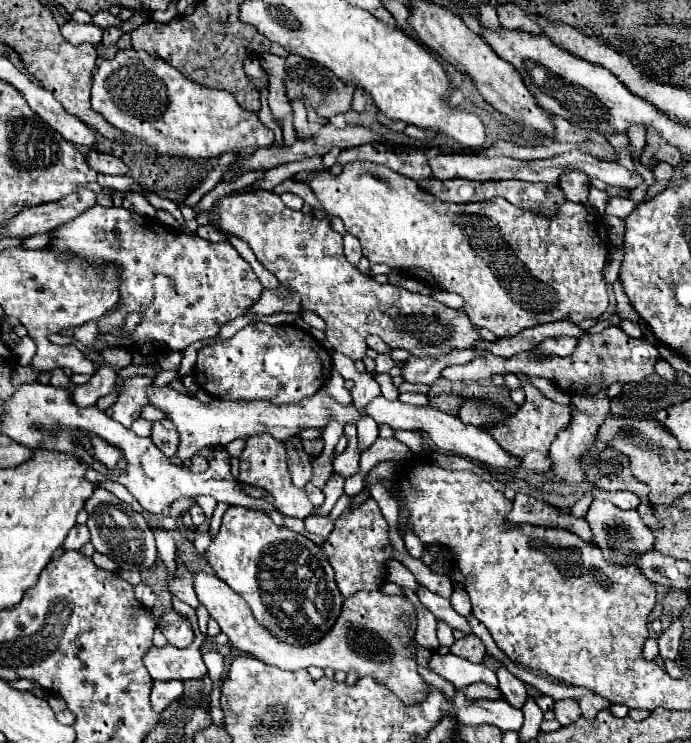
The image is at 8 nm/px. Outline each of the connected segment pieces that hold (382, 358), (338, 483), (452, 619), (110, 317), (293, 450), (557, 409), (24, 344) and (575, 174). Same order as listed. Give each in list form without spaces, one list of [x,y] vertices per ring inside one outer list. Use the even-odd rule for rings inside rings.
[[[379,355],[377,359],[375,359],[375,363],[377,363],[377,367],[375,367],[375,373],[389,373],[389,369],[391,367],[403,367],[405,363],[403,361],[393,361],[389,355]]]
[[[333,474],[327,481],[323,492],[327,492],[327,497],[323,505],[315,507],[313,513],[319,513],[319,515],[328,515],[333,509],[334,505],[344,493],[345,479],[338,475]]]
[[[419,587],[417,597],[419,597],[419,601],[421,601],[437,619],[449,623],[453,629],[461,629],[465,635],[471,633],[469,623],[465,621],[465,617],[459,615],[457,611],[453,611],[453,607],[451,607],[451,603],[449,603],[447,599],[443,599],[443,597],[431,593],[431,591],[425,589],[425,587]]]
[[[95,205],[81,213],[77,219],[59,225],[53,229],[55,237],[51,241],[51,249],[57,253],[71,251],[81,257],[91,257],[97,263],[107,263],[113,261],[115,265],[121,267],[121,299],[119,307],[113,313],[107,313],[99,319],[99,331],[103,333],[119,333],[125,315],[127,313],[141,313],[143,323],[137,325],[135,335],[131,337],[129,345],[141,345],[145,341],[155,341],[163,343],[163,349],[173,349],[173,351],[183,351],[187,345],[215,337],[221,329],[221,325],[233,321],[239,315],[245,315],[251,305],[261,297],[263,285],[253,273],[251,265],[235,251],[235,247],[229,241],[223,243],[211,243],[207,239],[199,239],[197,235],[187,235],[185,231],[175,231],[165,225],[161,225],[157,219],[141,217],[133,211],[127,211],[125,207],[101,207]]]
[[[293,437],[285,445],[292,482],[295,486],[303,488],[313,475],[311,457],[304,450],[302,441],[298,437]]]
[[[525,377],[521,380],[521,385],[525,391],[525,405],[521,405],[515,415],[507,417],[507,421],[499,425],[483,425],[483,429],[487,429],[487,433],[491,433],[491,437],[495,437],[495,441],[499,441],[503,449],[511,451],[513,457],[519,457],[523,471],[545,473],[551,469],[551,459],[547,457],[549,445],[557,437],[557,433],[565,429],[571,421],[571,409],[569,405],[557,405],[551,399],[547,399],[543,393],[539,393],[539,389],[525,381]]]
[[[23,337],[21,343],[17,343],[17,347],[13,351],[15,351],[21,365],[29,365],[35,351],[37,351],[37,345],[35,345],[35,341],[31,341],[31,337]]]
[[[567,169],[563,177],[559,177],[559,187],[565,193],[567,201],[573,203],[585,203],[589,195],[589,179],[587,175],[579,173],[579,169]]]

